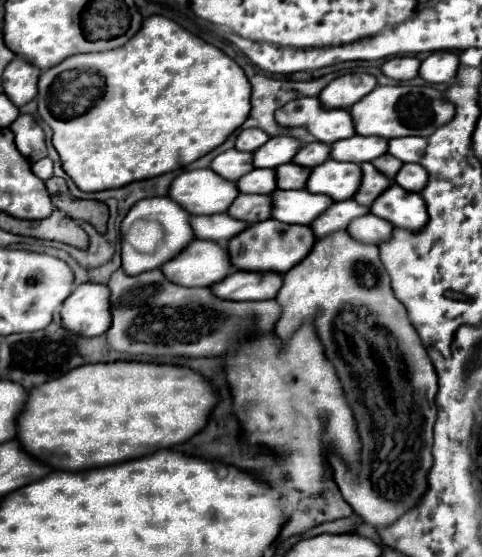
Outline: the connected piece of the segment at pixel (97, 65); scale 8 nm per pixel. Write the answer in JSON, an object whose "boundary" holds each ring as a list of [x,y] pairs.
{"boundary":[[[148,16],[142,22],[142,28],[138,30],[138,34],[134,34],[124,46],[108,50],[108,52],[92,52],[92,54],[76,54],[70,56],[68,60],[60,62],[58,66],[44,70],[40,74],[40,82],[38,82],[38,114],[42,116],[42,120],[52,128],[54,136],[52,136],[52,144],[60,154],[62,160],[62,168],[64,172],[74,180],[74,184],[82,190],[82,192],[100,192],[100,190],[110,190],[110,188],[120,188],[126,186],[134,180],[146,180],[146,178],[154,178],[160,174],[166,174],[170,170],[174,170],[176,166],[182,164],[190,164],[198,158],[202,158],[204,154],[212,152],[216,146],[220,146],[238,126],[242,126],[244,118],[248,118],[250,112],[250,82],[244,76],[242,68],[228,58],[222,50],[218,50],[212,44],[206,44],[204,40],[200,40],[198,36],[190,34],[188,30],[184,30],[180,24],[176,24],[174,20],[166,18],[166,16]]]}

